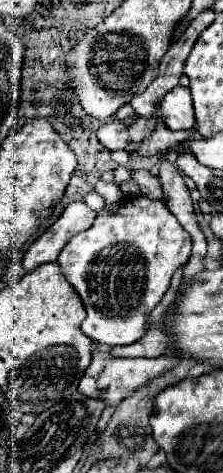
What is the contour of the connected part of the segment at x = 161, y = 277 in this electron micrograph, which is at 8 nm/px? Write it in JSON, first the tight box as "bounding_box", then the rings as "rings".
{"bounding_box":[58,198,192,344],"rings":[[[130,198],[116,212],[102,208],[86,232],[62,248],[58,262],[68,282],[80,294],[88,312],[82,330],[102,344],[132,344],[144,336],[146,316],[162,300],[172,274],[190,258],[192,238],[160,200]]]}

